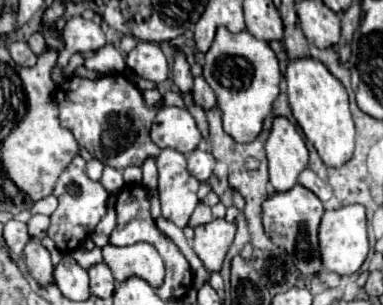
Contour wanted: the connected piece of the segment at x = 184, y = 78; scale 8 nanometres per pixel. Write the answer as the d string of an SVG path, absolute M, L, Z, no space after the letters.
M172 47L172 51L174 51L172 79L174 79L174 83L178 85L178 89L180 89L182 93L192 91L192 73L190 73L190 65L188 65L188 61L186 61L186 55L184 55L180 49L176 49L176 47Z

